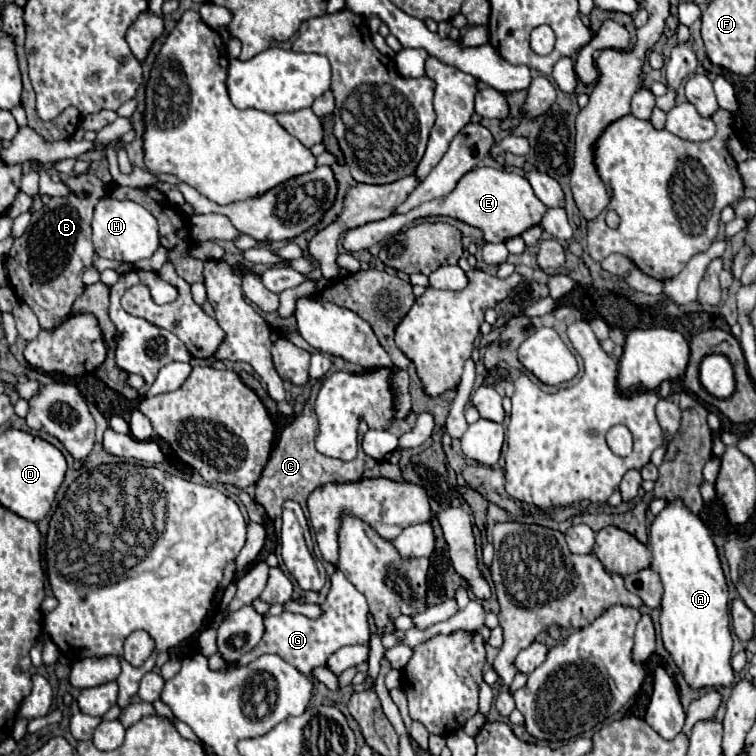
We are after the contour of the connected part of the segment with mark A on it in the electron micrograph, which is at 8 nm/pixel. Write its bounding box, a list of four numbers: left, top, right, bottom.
[650,500,734,690]

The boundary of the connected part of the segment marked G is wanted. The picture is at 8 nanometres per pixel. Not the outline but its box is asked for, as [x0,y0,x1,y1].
[238,570,370,676]

